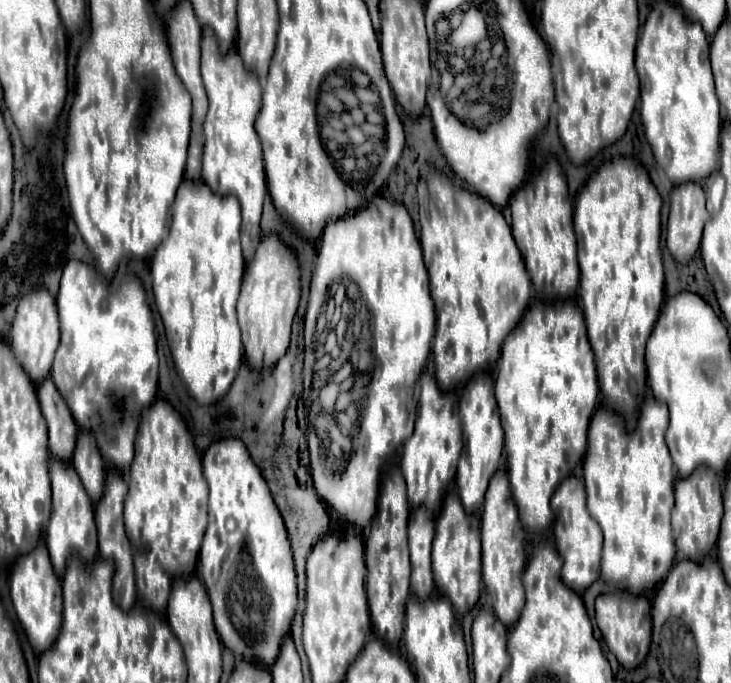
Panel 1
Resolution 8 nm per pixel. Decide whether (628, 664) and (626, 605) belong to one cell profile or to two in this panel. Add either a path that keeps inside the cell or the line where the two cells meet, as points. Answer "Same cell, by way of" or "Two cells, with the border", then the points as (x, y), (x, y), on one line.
Same cell, by way of (622, 653)

